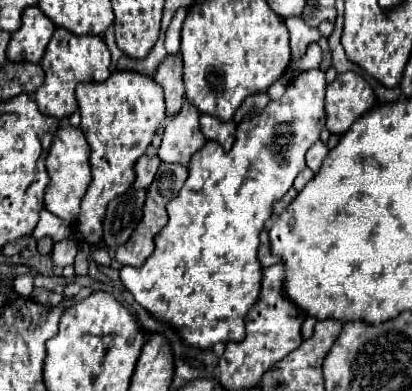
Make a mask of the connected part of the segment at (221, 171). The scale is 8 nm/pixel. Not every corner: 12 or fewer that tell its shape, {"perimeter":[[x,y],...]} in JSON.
{"perimeter":[[325,72],[207,140],[119,278],[185,344],[245,338],[259,232],[325,128]]}

